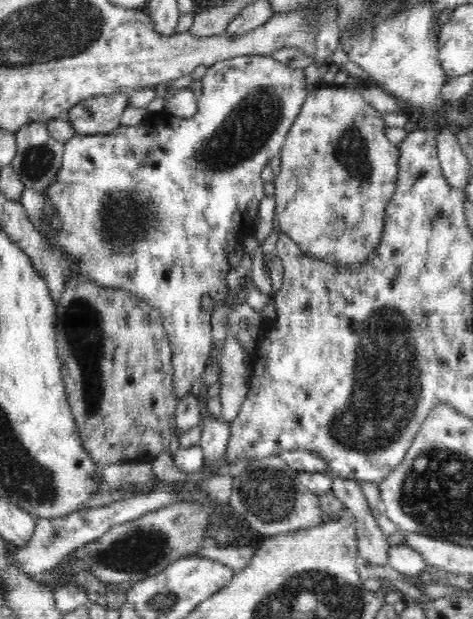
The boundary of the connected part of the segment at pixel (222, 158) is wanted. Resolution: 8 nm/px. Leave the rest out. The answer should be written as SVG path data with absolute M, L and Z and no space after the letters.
M269 55L237 56L224 59L206 68L202 80L202 95L198 97L198 111L193 117L177 118L173 115L162 117L161 115L149 115L147 120L137 127L125 127L123 125L112 131L111 135L81 135L77 134L62 147L63 161L59 169L57 180L47 188L44 193L47 196L47 210L53 212L53 219L49 219L49 226L53 228L53 237L43 237L46 243L56 247L58 251L64 251L66 255L74 258L71 262L75 266L75 273L71 278L85 278L95 282L97 286L104 288L119 288L135 294L153 308L161 312L164 330L166 331L170 346L172 347L173 388L174 395L179 399L187 395L193 387L193 381L203 375L208 365L209 354L213 344L212 314L205 311L201 305L201 297L210 295L221 303L225 303L229 297L225 278L233 268L234 260L241 250L241 242L245 237L254 233L254 217L261 199L265 197L265 191L261 179L261 173L265 165L273 157L280 156L281 149L288 137L289 130L297 120L307 97L307 80L304 69L291 68L275 60Z

